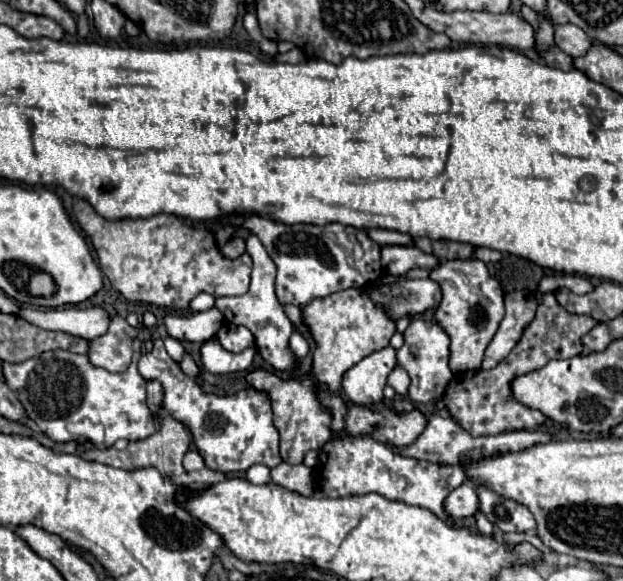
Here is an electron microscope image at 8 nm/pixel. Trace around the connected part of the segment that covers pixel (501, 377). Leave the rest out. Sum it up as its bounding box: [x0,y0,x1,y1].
[443,293,597,437]

